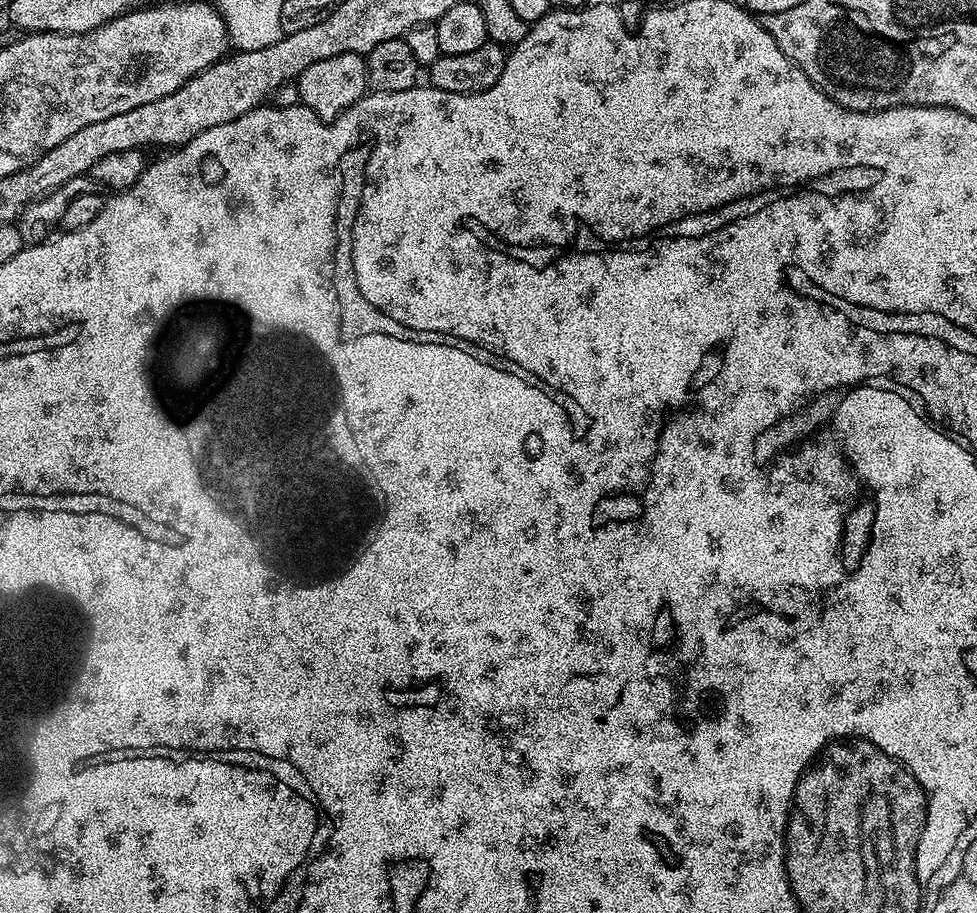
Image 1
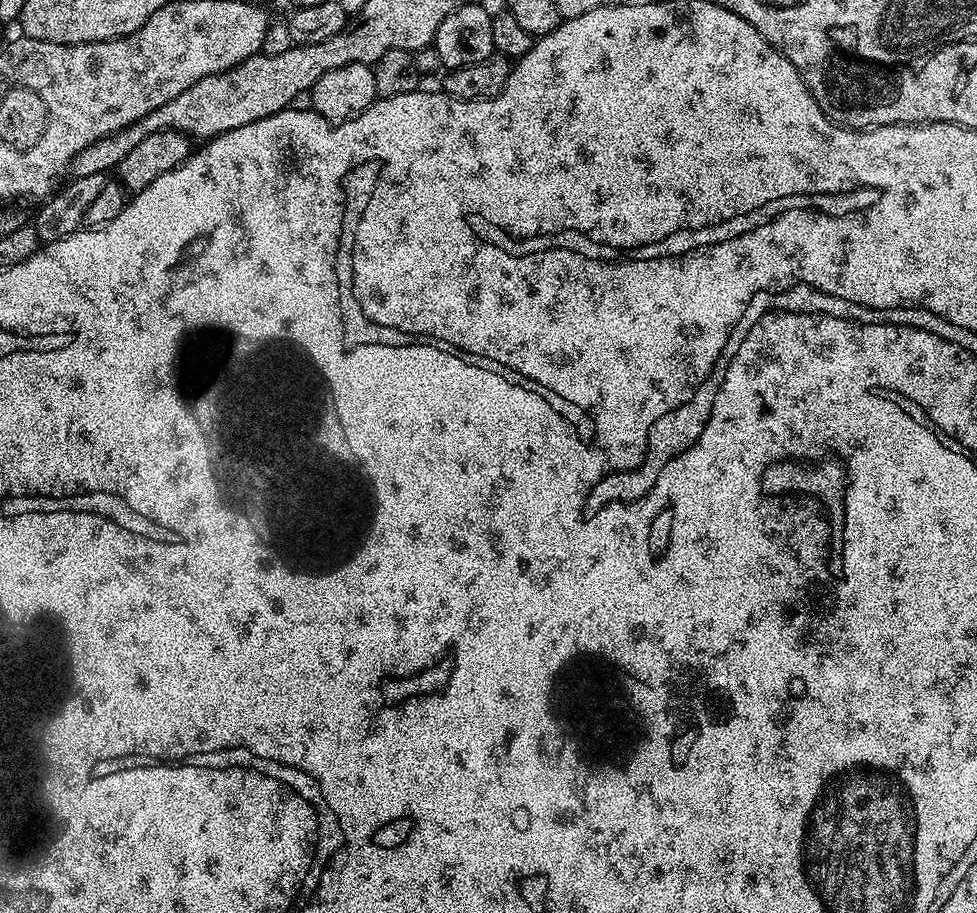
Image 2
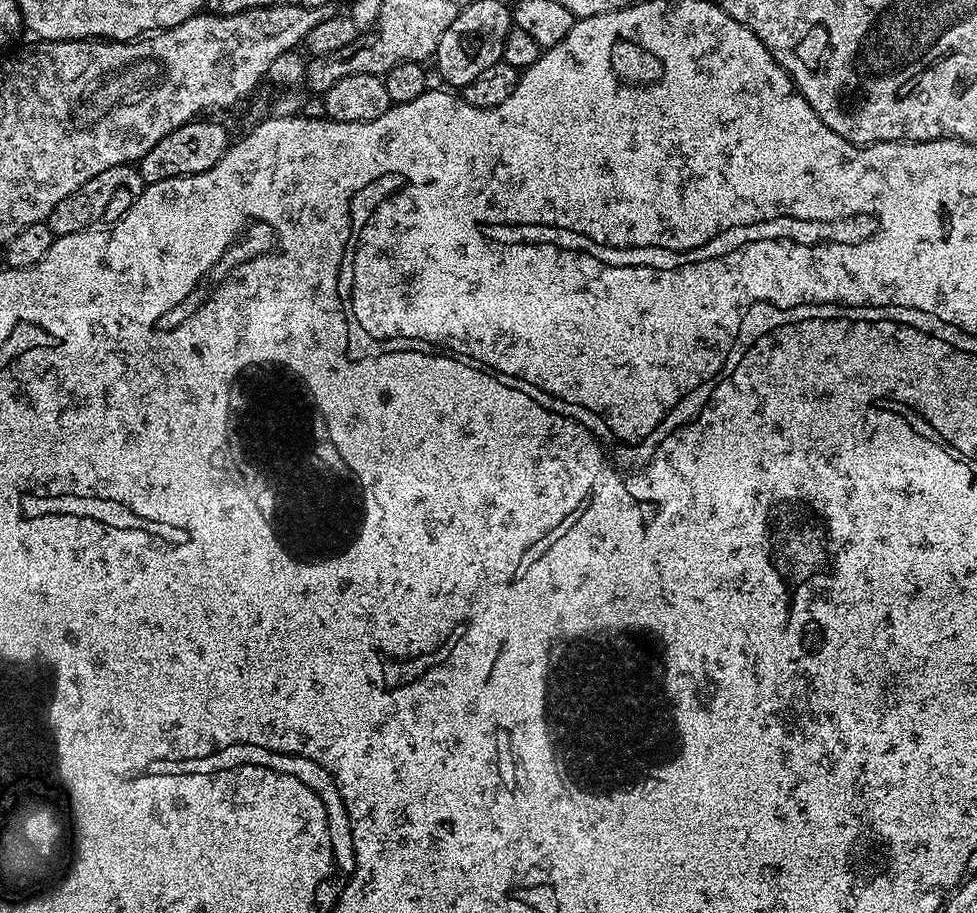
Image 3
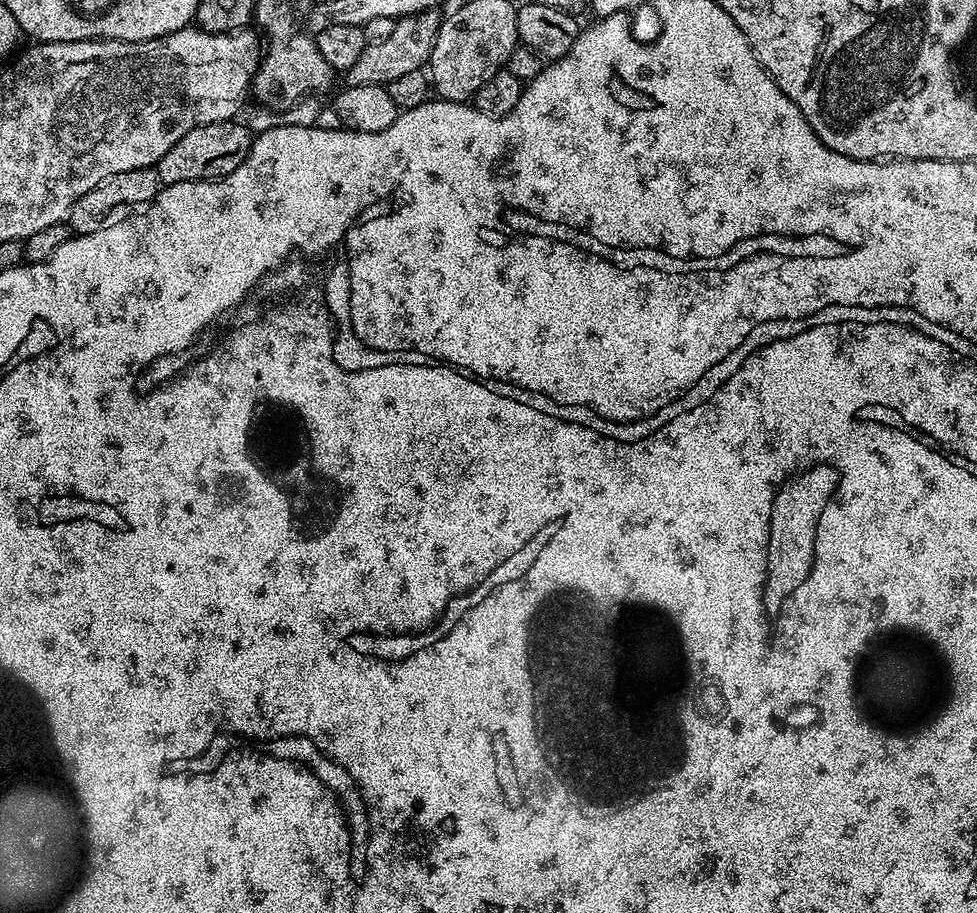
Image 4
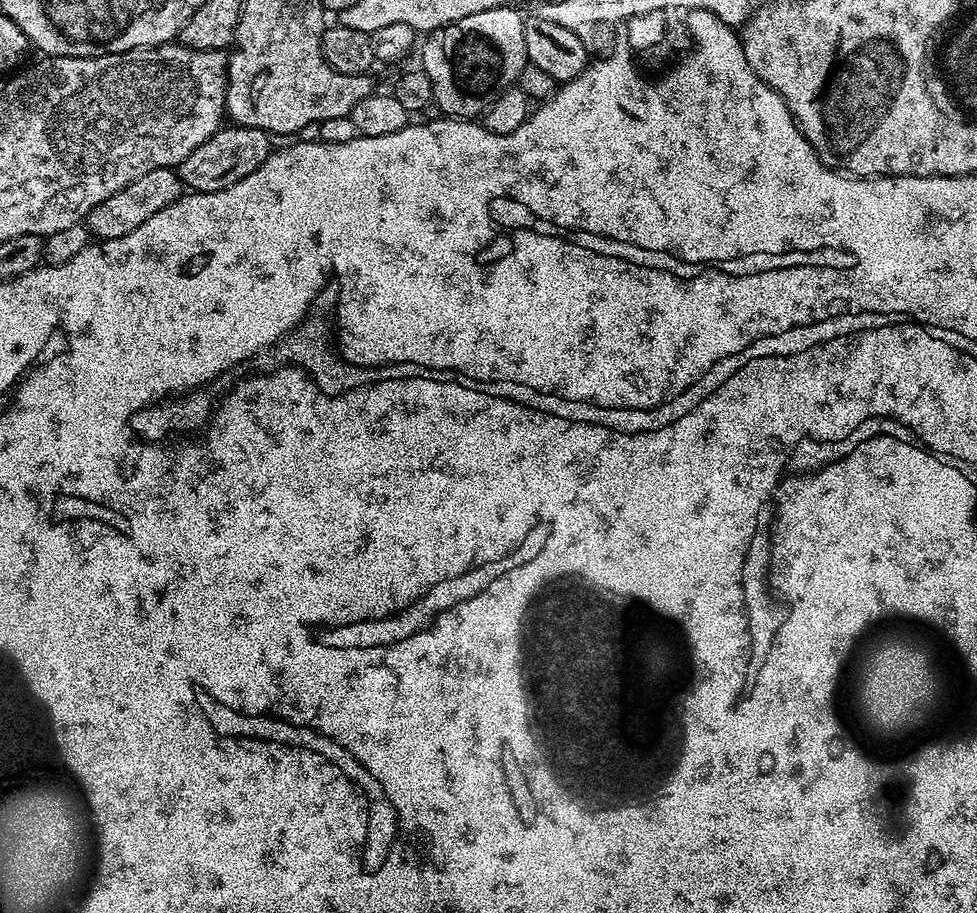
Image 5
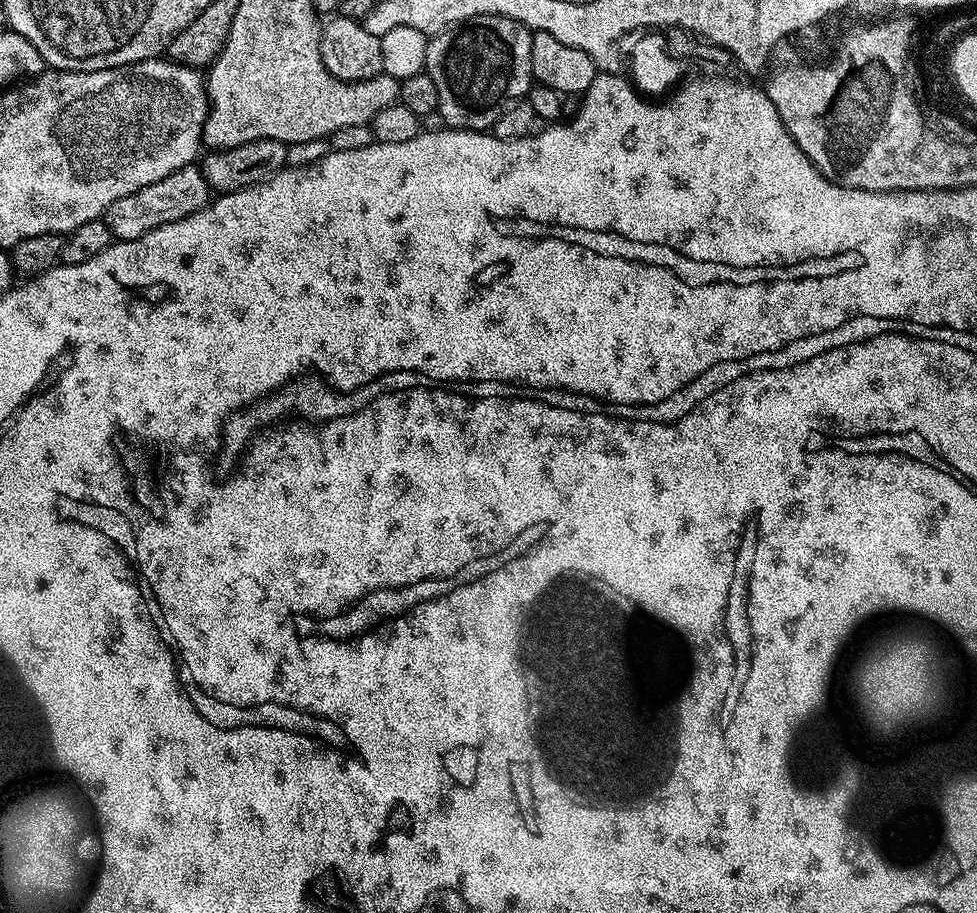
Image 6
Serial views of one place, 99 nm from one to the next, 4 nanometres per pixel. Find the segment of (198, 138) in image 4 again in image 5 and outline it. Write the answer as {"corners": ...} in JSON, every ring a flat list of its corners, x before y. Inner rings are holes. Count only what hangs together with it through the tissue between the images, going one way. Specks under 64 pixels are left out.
{"corners":[[221,126,190,158,186,158,179,166,180,182,185,189,194,192,213,192,214,190,226,190,226,186,234,186,246,174,250,174,274,150,269,133,260,128,241,128,239,126]]}

